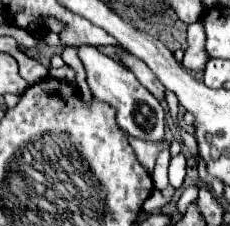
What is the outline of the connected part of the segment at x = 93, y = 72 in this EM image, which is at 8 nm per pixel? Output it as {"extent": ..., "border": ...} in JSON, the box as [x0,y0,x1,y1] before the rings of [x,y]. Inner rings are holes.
{"extent":[77,45,165,141],"border":[[[79,45],[77,55],[85,67],[91,95],[117,111],[117,123],[123,131],[149,141],[161,141],[165,137],[165,111],[161,103],[137,81],[137,77],[125,65],[103,55],[95,45]]]}

